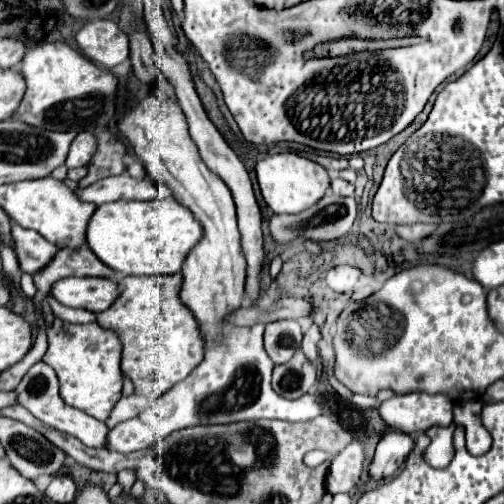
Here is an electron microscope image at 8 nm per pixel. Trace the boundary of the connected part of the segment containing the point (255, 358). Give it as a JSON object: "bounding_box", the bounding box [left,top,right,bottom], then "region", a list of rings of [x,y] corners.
{"bounding_box":[108,324,322,452],"region":[[[264,324],[254,326],[236,326],[228,332],[224,348],[208,348],[204,360],[188,374],[186,380],[176,384],[172,390],[162,394],[152,402],[140,416],[130,418],[110,430],[108,448],[116,452],[136,452],[164,440],[164,436],[188,428],[188,426],[208,426],[208,424],[232,424],[240,420],[260,420],[260,418],[278,418],[286,422],[304,422],[322,414],[322,406],[314,394],[304,394],[296,400],[278,396],[270,386],[272,360],[262,346]]]}

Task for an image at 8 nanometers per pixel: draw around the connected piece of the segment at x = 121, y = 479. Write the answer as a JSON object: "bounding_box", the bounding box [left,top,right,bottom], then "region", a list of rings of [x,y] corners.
{"bounding_box":[118,470,136,500],"region":[[[122,470],[120,474],[118,474],[118,484],[122,486],[122,498],[124,500],[130,500],[132,498],[132,494],[130,494],[130,488],[132,488],[132,484],[136,482],[136,476],[134,476],[134,472],[128,472],[128,470]]]}

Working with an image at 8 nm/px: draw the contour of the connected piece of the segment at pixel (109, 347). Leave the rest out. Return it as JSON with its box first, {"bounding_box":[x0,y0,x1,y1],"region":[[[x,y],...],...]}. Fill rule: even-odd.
{"bounding_box":[44,318,122,420],"region":[[[60,318],[48,328],[48,350],[44,362],[50,364],[60,380],[62,400],[98,420],[106,420],[122,396],[122,372],[120,372],[122,344],[116,332],[92,324],[66,324]]]}

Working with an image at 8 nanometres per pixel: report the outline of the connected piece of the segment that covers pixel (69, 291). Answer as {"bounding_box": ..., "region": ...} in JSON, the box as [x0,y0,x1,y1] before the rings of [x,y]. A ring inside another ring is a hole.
{"bounding_box":[50,278,118,312],"region":[[[62,278],[50,288],[52,298],[70,308],[84,308],[90,312],[106,310],[118,298],[118,282],[108,278]]]}

